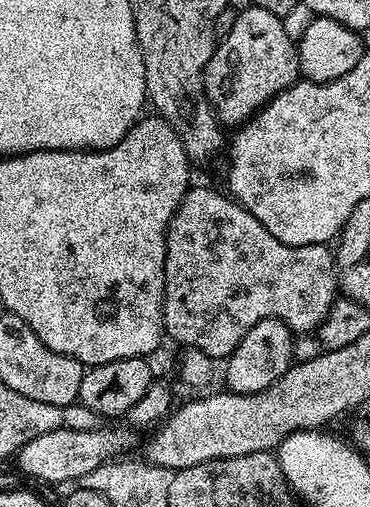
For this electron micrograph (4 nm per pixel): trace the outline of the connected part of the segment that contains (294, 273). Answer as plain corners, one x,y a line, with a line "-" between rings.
197,187
187,189
166,232
166,262
164,263
166,298
162,304
162,323
169,340
171,337
172,340
179,341
186,349
199,349
211,359
225,359
233,353
235,347
240,343
240,339
244,339
244,335
248,335
248,331
252,331
252,327
256,327
256,323
260,323
260,319
280,319
295,334
313,334
324,323
328,311
333,307
340,293
335,254
331,250
329,253
329,248
326,245
292,246
280,243
280,239
276,239
276,235
272,235
272,231
265,229
243,205
238,204
233,197
225,192
222,193
217,193
214,189
197,189

